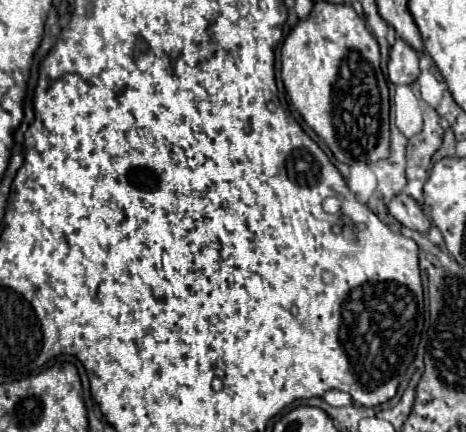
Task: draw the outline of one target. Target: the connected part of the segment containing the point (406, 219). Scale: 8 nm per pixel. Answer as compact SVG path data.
M398 193L390 203L388 203L388 211L406 227L410 229L416 229L416 231L428 231L430 223L428 223L428 217L426 213L422 211L422 205L406 195L406 193Z

